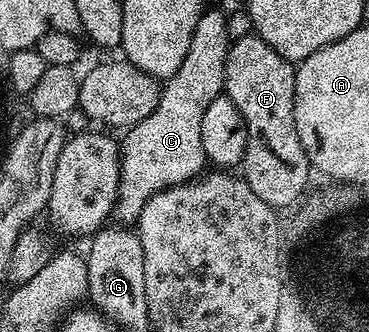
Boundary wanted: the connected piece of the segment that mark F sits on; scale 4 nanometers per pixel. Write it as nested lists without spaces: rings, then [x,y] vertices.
[[[256,34],[233,40],[225,63],[225,91],[243,114],[247,126],[247,150],[243,161],[243,178],[267,202],[278,210],[289,208],[306,195],[311,165],[295,130],[294,65],[271,50]]]

